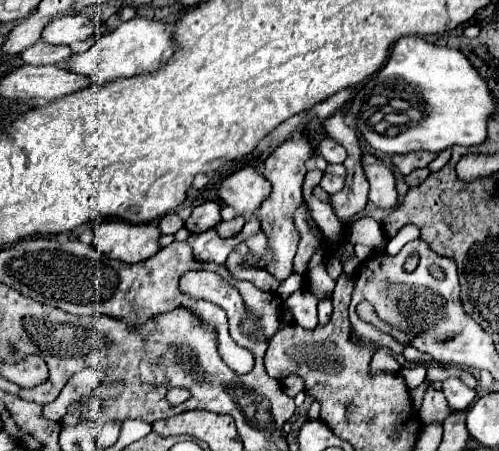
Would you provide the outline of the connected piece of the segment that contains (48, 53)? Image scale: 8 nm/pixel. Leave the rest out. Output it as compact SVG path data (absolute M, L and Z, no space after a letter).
M38 41L22 51L22 59L28 65L56 65L68 55L72 55L68 45L48 45L44 41Z

